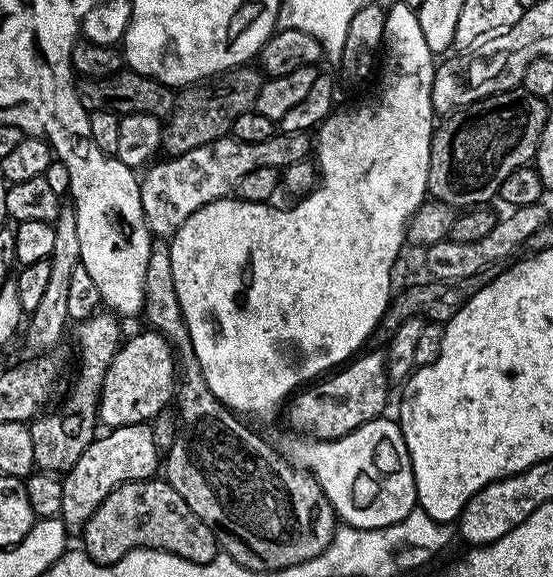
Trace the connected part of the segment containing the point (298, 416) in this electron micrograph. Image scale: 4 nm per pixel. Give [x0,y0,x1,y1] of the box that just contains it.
[288,350,391,439]

